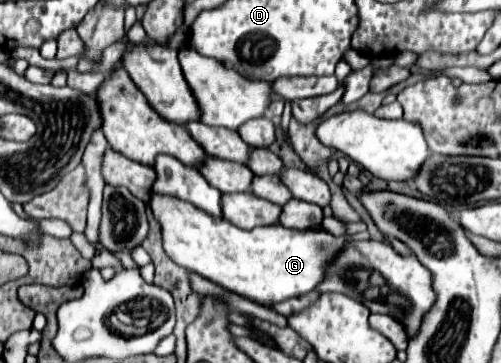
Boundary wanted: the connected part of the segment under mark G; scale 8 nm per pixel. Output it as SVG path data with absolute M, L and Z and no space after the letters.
M151 195L151 209L155 219L161 223L163 249L177 265L207 277L227 291L257 301L259 305L277 305L281 301L319 291L329 267L345 245L369 239L369 233L335 237L323 229L295 231L283 225L245 231L225 219L215 221L215 217L187 201L167 195Z

